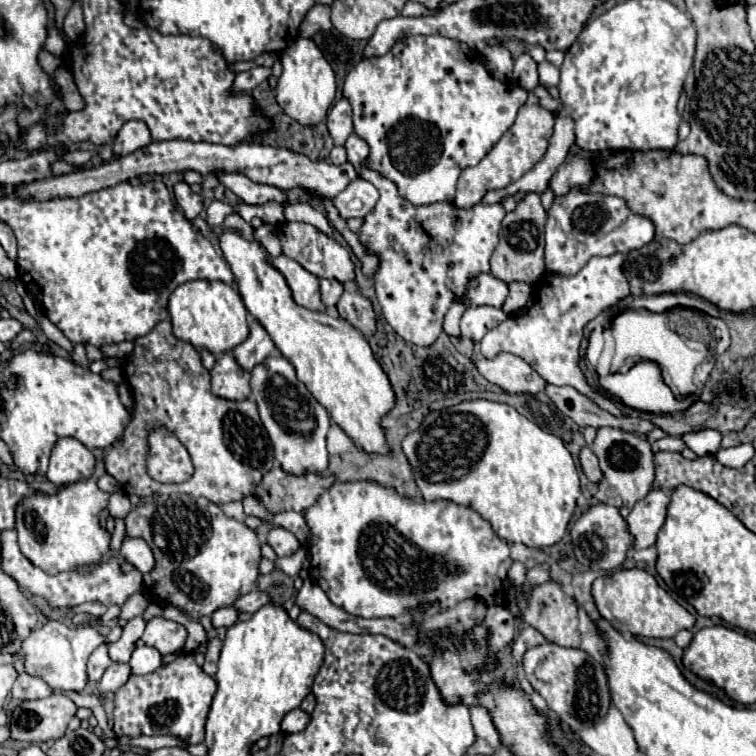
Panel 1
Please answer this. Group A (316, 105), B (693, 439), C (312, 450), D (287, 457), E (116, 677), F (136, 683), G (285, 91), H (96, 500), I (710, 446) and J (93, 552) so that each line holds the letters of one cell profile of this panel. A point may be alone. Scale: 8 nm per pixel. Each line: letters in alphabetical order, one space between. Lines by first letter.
A G
B I
C D
E
F
H J

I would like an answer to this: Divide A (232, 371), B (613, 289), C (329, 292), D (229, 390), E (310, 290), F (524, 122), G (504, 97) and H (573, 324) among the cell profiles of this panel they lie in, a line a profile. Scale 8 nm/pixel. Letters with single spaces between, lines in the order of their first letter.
A D
B H
C
E
F
G

